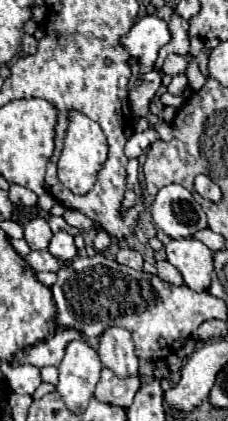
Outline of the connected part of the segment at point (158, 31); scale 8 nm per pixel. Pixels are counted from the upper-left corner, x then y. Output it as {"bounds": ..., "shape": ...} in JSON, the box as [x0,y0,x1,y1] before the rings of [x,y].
{"bounds":[124,16,172,64],"shape":[[[158,16],[140,18],[128,32],[124,44],[130,54],[142,64],[152,64],[158,56],[158,50],[172,40],[168,24]]]}

